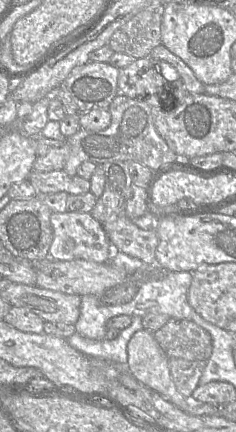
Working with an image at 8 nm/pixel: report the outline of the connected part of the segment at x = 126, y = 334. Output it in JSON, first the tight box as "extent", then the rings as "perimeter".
{"extent":[67,316,142,367],"perimeter":[[[132,316],[131,324],[121,330],[118,337],[113,340],[92,340],[75,332],[67,339],[67,342],[84,355],[127,367],[128,342],[137,331],[142,329],[142,317]]]}

